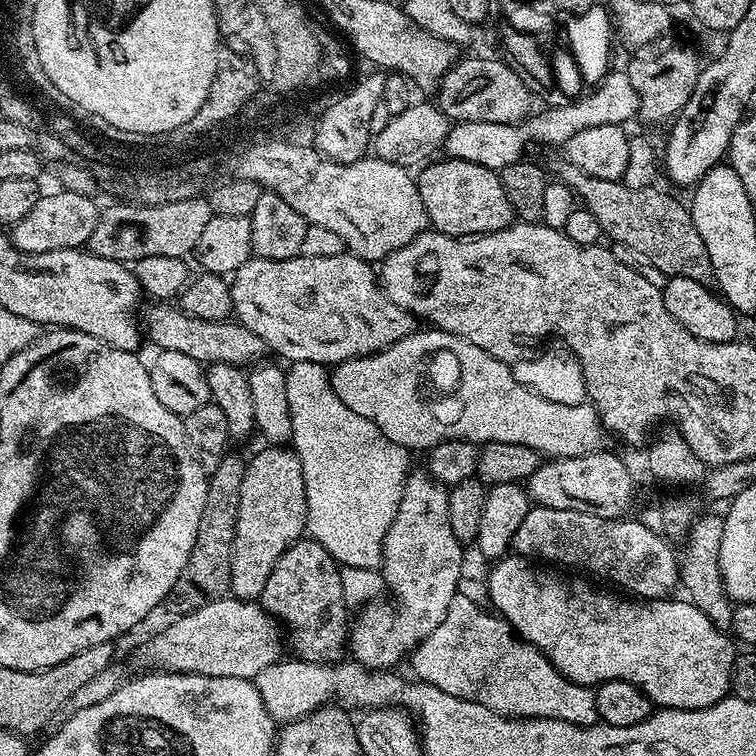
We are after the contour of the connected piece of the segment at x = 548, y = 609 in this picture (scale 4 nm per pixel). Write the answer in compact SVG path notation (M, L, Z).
M509 554L495 561L491 565L492 573L486 576L488 599L491 607L508 621L513 632L551 660L566 679L589 686L605 680L625 680L637 684L652 699L653 705L678 710L709 708L729 695L737 645L725 629L714 626L714 622L710 622L710 618L706 618L691 600L625 598L615 591L599 592L594 585L587 584L592 583L587 579L571 580L568 576L559 576L556 573L559 571L540 567L544 566L537 566L519 554Z

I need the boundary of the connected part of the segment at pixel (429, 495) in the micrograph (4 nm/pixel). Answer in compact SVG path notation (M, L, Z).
M416 470L409 471L408 473L408 481L404 483L404 493L402 494L402 502L398 506L398 514L394 514L394 522L390 526L390 530L386 534L386 538L384 539L384 558L382 561L382 575L384 577L384 583L386 585L387 591L392 592L392 596L394 599L400 603L400 616L395 616L394 613L391 612L388 608L383 608L383 603L373 602L367 606L361 607L359 609L360 617L355 617L354 623L350 628L350 652L353 652L355 659L359 661L359 663L363 664L365 668L370 668L373 670L392 670L397 666L396 663L399 662L400 659L405 659L406 654L411 653L412 649L416 648L418 645L422 643L427 636L430 634L434 634L434 630L438 630L438 622L442 622L442 618L446 618L446 610L450 610L450 602L454 599L458 593L457 588L459 586L459 580L461 578L462 573L465 571L464 568L464 552L462 549L462 541L459 540L458 537L454 534L454 530L450 530L450 514L448 513L448 493L449 489L438 483L433 476L428 475L427 471L420 470L420 472L416 472Z

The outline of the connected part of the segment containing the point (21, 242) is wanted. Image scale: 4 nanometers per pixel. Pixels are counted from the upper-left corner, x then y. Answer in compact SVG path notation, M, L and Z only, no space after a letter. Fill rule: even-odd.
M59 190L53 196L41 195L39 202L22 218L22 222L11 225L12 244L23 252L49 252L63 248L83 249L88 243L90 234L98 222L101 209L96 208L92 196L83 196L77 192Z

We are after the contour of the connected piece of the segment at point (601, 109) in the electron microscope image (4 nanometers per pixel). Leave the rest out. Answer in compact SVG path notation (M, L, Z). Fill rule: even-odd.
M609 71L608 75L591 90L585 91L579 98L555 106L545 107L541 116L529 115L519 124L499 124L498 122L456 122L449 127L448 136L444 139L442 152L445 157L466 162L478 162L478 166L486 166L499 170L514 162L525 159L528 147L536 144L556 144L563 146L567 140L574 138L578 130L590 130L590 126L606 126L607 124L627 125L631 116L640 111L640 99L630 86L627 71Z

